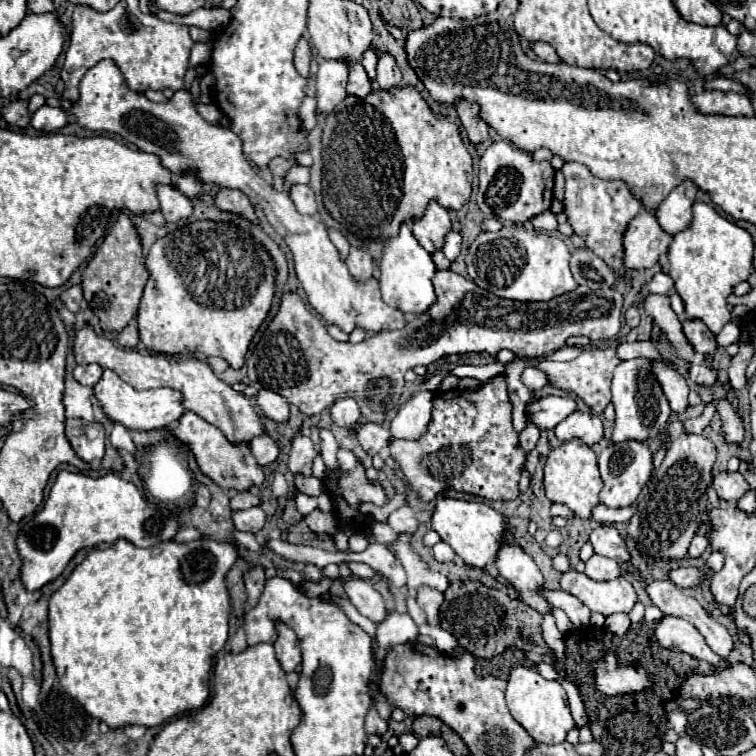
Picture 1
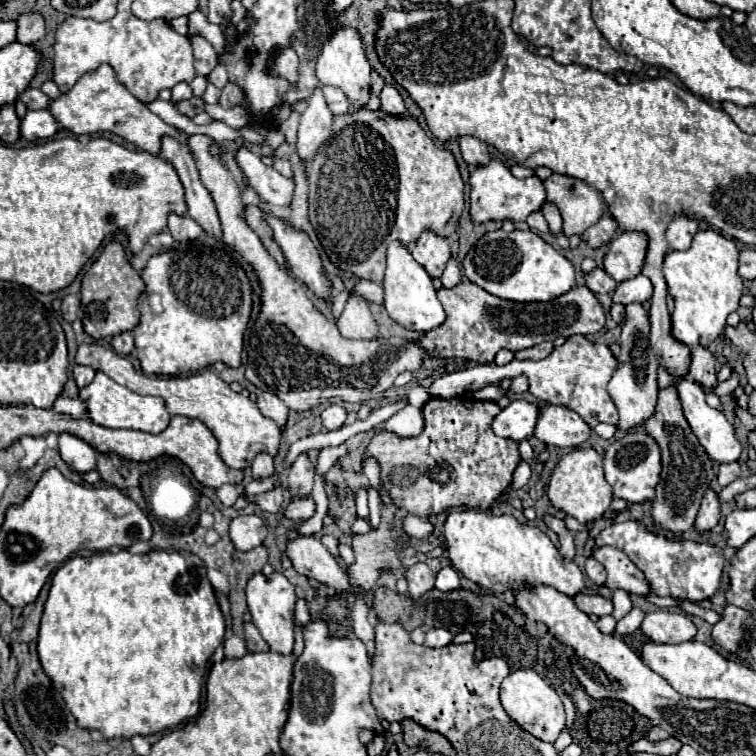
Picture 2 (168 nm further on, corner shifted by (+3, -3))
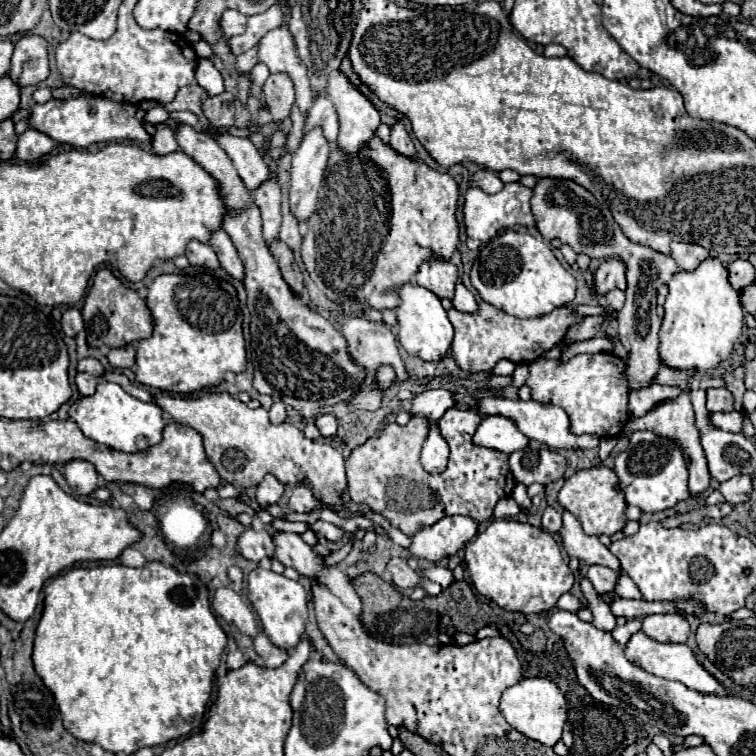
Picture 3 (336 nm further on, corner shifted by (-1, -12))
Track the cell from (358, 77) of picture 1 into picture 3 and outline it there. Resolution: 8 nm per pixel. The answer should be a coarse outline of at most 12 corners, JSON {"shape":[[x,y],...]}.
{"shape":[[316,98],[304,118],[304,134],[322,128],[334,144],[338,116],[328,98]]}

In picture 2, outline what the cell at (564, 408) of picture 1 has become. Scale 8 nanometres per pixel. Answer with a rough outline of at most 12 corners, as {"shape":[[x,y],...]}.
{"shape":[[512,401],[492,429],[514,441],[530,439],[540,407]]}

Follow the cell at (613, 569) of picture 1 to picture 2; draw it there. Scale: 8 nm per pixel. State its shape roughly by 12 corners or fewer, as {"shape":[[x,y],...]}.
{"shape":[[592,557],[586,559],[586,575],[592,583],[606,581],[604,565]]}

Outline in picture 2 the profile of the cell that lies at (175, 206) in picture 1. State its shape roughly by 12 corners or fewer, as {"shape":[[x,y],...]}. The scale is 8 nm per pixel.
{"shape":[[168,215],[176,241],[204,237],[204,229],[188,215]]}

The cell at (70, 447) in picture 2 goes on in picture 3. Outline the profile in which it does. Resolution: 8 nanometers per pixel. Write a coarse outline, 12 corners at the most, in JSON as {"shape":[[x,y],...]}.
{"shape":[[86,460],[64,464],[64,476],[76,496],[98,488],[98,474]]}

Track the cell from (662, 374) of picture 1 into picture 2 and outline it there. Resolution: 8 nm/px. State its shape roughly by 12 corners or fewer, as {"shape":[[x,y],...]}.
{"shape":[[682,379],[684,417],[712,459],[736,461],[742,445],[704,389]]}

